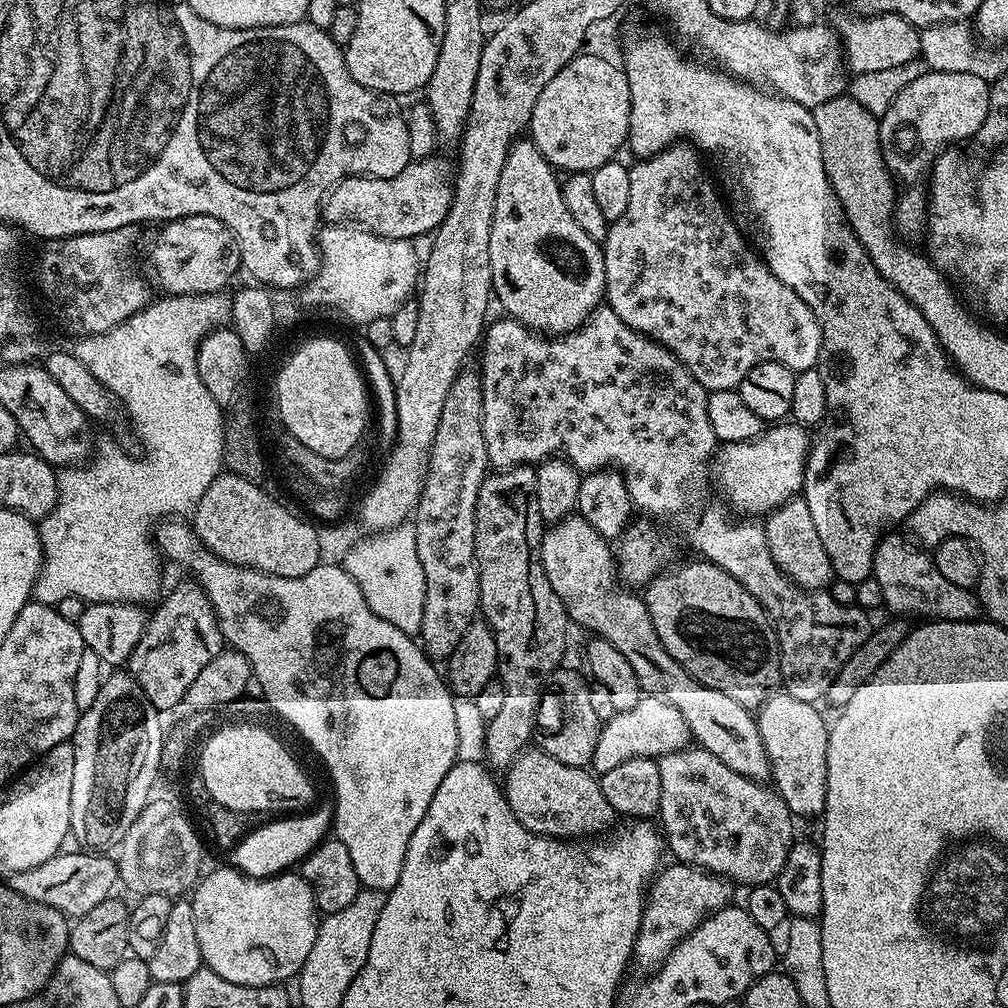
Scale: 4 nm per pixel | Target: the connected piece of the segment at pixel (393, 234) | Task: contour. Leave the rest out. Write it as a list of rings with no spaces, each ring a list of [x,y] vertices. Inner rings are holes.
[[[429,158],[410,162],[402,174],[389,180],[373,176],[348,176],[339,180],[324,198],[322,220],[325,225],[347,224],[364,228],[375,236],[391,240],[415,241],[416,236],[435,233],[452,206],[454,172],[444,160]]]

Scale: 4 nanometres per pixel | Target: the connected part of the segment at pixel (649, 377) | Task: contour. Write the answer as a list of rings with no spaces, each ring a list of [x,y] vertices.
[[[601,306],[588,317],[587,322],[576,331],[567,334],[557,335],[555,338],[549,338],[547,335],[539,332],[533,332],[525,324],[519,324],[517,320],[503,318],[487,325],[482,333],[482,349],[484,353],[480,356],[480,368],[478,375],[480,377],[480,389],[482,390],[482,438],[486,444],[486,454],[488,455],[489,465],[496,470],[507,470],[510,468],[519,468],[521,466],[536,466],[541,462],[547,461],[555,452],[561,452],[563,459],[571,464],[573,468],[584,474],[591,474],[597,470],[608,470],[615,466],[620,475],[626,482],[626,490],[632,499],[632,507],[637,513],[645,512],[648,516],[653,516],[656,520],[668,519],[676,528],[684,531],[684,540],[697,552],[697,557],[703,558],[707,563],[721,568],[732,580],[737,580],[750,593],[760,607],[763,608],[768,619],[772,621],[772,629],[776,632],[776,641],[780,647],[780,683],[783,691],[790,698],[798,698],[798,702],[807,704],[816,704],[827,697],[830,686],[834,682],[836,675],[850,662],[850,654],[858,650],[868,641],[870,625],[868,625],[869,613],[859,606],[851,604],[839,604],[834,602],[831,591],[828,590],[805,590],[799,588],[794,581],[772,561],[772,555],[766,542],[763,523],[757,522],[752,518],[736,519],[730,515],[729,509],[723,503],[708,504],[708,484],[710,488],[710,464],[714,453],[718,447],[718,441],[714,434],[714,426],[710,422],[708,413],[708,389],[701,386],[698,378],[690,374],[690,370],[679,358],[668,348],[663,348],[648,336],[634,331],[614,310],[607,306]]]

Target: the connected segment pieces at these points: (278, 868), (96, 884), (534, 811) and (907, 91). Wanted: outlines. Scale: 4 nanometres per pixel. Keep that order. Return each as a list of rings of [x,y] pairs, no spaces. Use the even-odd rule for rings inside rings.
[[[331,801],[311,812],[293,815],[296,816],[294,818],[263,823],[258,830],[252,831],[246,839],[231,849],[231,865],[244,875],[264,879],[267,876],[279,875],[280,872],[301,863],[325,839],[335,819],[335,807]]]
[[[88,850],[68,851],[61,851],[54,858],[42,862],[42,866],[34,866],[34,870],[14,874],[10,878],[11,888],[19,896],[36,904],[50,906],[69,918],[79,918],[94,910],[94,906],[109,899],[115,893],[112,891],[118,888],[116,861],[111,855],[108,857],[108,854],[93,854]]]
[[[532,746],[521,752],[505,776],[508,777],[502,780],[502,791],[514,818],[537,836],[592,838],[595,832],[618,820],[614,806],[610,806],[606,794],[602,794],[599,779],[588,768],[566,766],[566,762],[558,762],[558,758],[539,747]]]
[[[928,70],[900,91],[879,121],[884,161],[901,185],[923,185],[941,152],[975,137],[982,122],[986,122],[986,109],[990,106],[988,86],[989,81],[969,72],[950,74]]]

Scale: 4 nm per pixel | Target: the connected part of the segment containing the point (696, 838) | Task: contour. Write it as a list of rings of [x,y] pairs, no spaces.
[[[689,746],[681,752],[661,756],[658,763],[662,778],[662,802],[658,821],[660,820],[659,827],[662,829],[667,851],[673,852],[677,861],[692,864],[705,872],[715,872],[737,885],[773,883],[782,866],[786,866],[788,851],[794,843],[794,817],[779,794],[763,783],[730,770],[730,766],[726,766],[718,758],[714,758],[714,754],[699,746]]]

